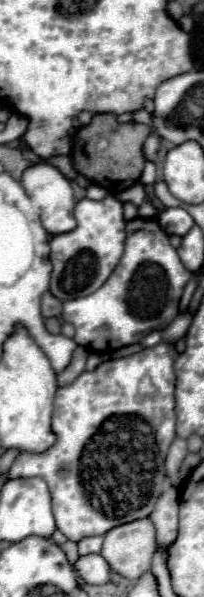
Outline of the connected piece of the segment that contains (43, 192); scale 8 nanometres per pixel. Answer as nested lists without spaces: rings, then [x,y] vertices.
[[[36,163],[28,169],[24,169],[22,173],[22,179],[20,179],[20,185],[24,187],[26,195],[36,203],[40,205],[40,211],[42,211],[42,225],[44,229],[50,233],[50,235],[60,235],[60,233],[68,233],[72,231],[72,227],[76,227],[76,219],[72,215],[74,211],[74,205],[76,205],[76,199],[74,199],[74,189],[72,189],[72,183],[60,173],[60,169],[56,169],[54,165],[50,163]]]

